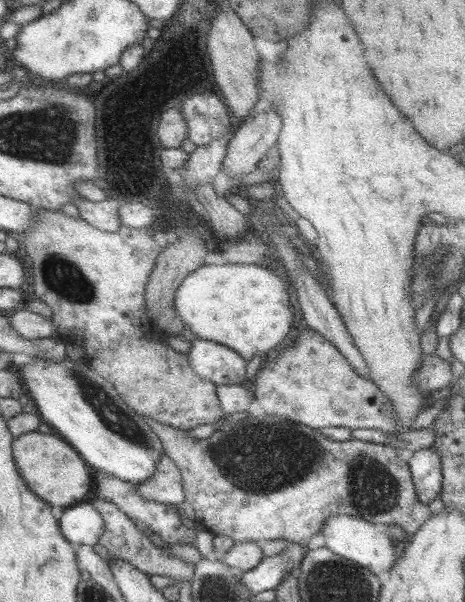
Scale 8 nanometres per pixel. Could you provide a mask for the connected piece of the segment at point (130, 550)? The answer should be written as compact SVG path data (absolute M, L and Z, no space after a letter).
M100 497L92 503L105 519L106 529L99 543L107 548L110 555L128 560L134 567L141 569L148 575L158 574L168 576L177 583L183 580L191 580L194 573L194 565L176 558L172 554L171 545L165 545L161 548L155 546L151 542L151 538L144 532L141 532L140 528L135 524L135 521L129 518L129 515L125 514L114 502Z

